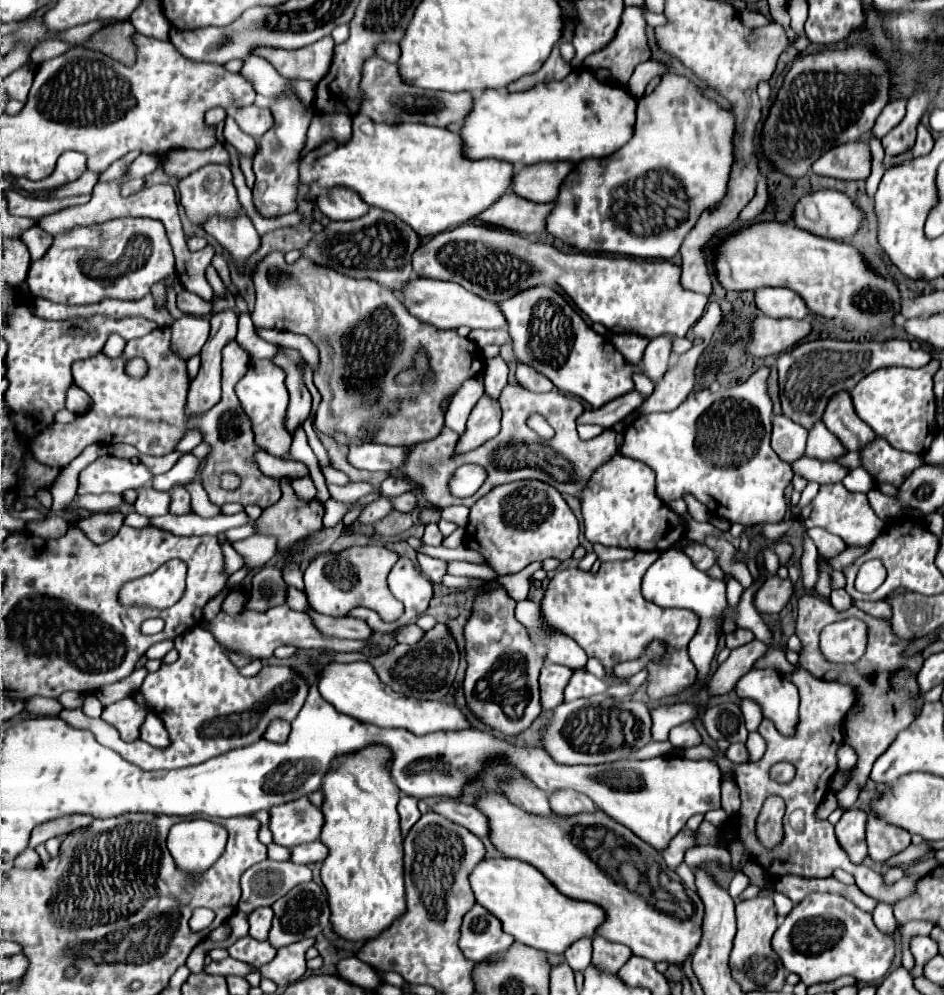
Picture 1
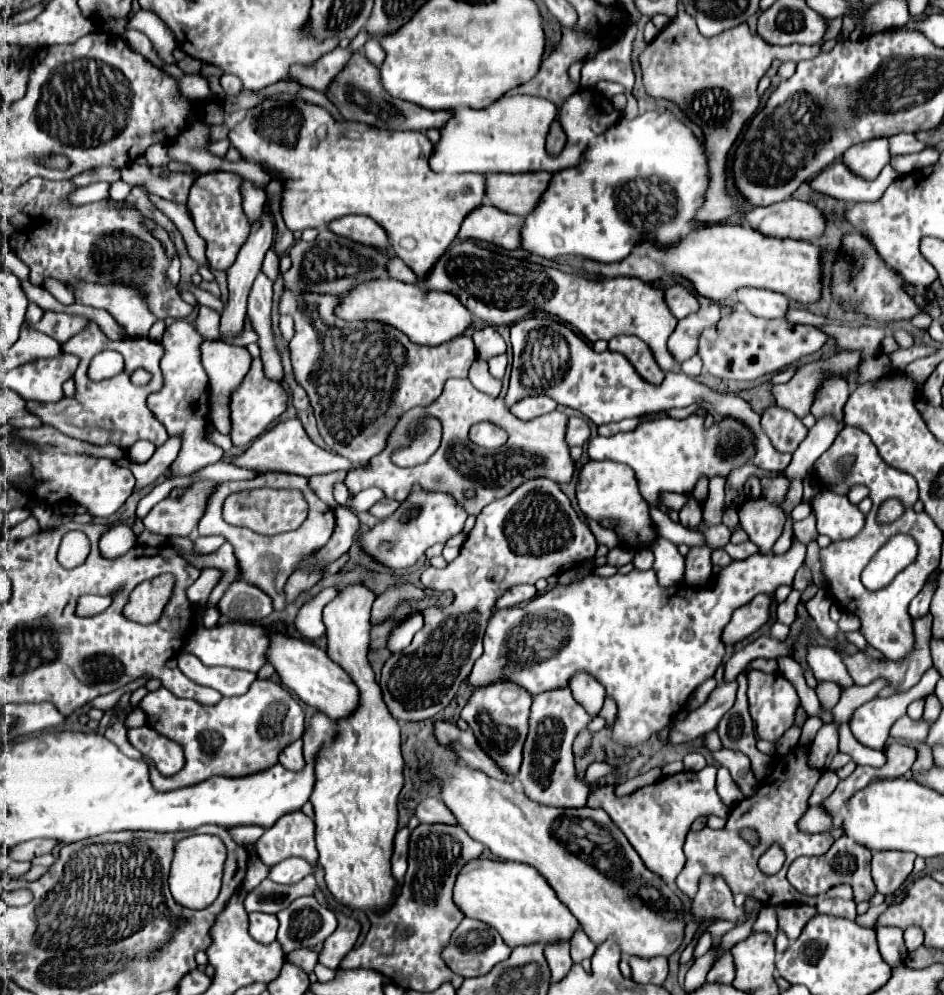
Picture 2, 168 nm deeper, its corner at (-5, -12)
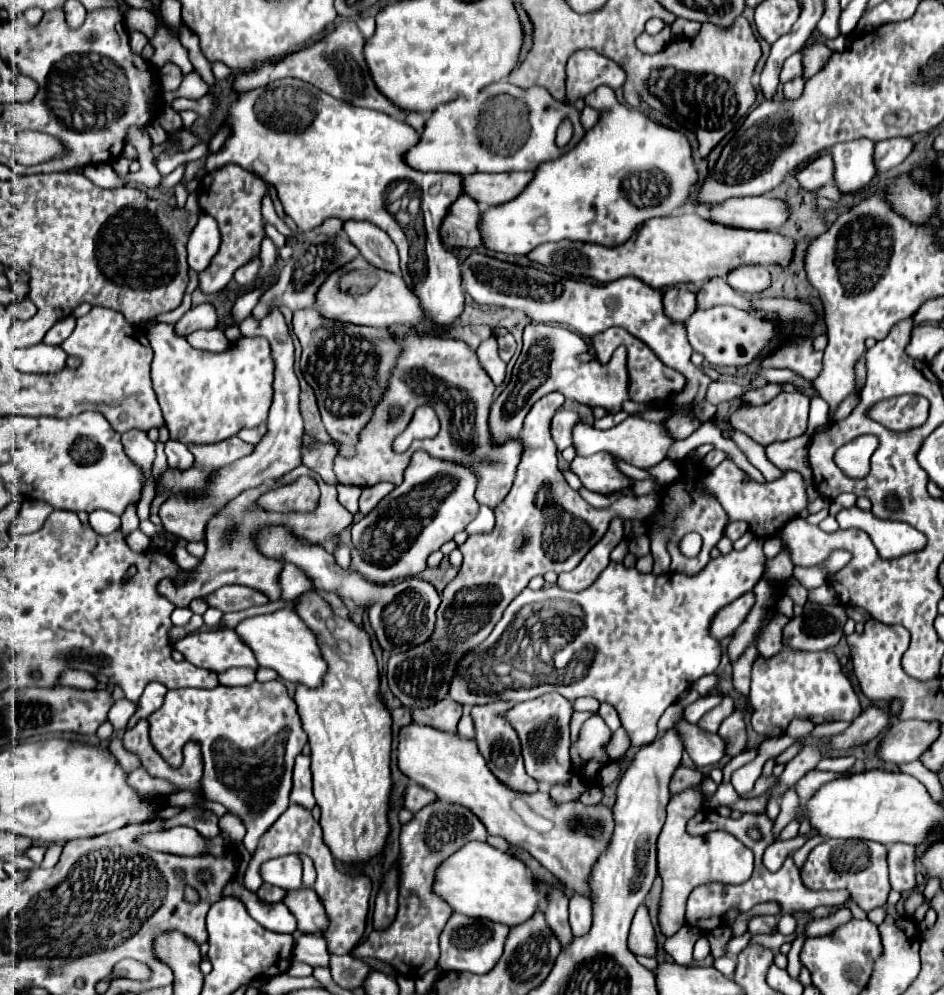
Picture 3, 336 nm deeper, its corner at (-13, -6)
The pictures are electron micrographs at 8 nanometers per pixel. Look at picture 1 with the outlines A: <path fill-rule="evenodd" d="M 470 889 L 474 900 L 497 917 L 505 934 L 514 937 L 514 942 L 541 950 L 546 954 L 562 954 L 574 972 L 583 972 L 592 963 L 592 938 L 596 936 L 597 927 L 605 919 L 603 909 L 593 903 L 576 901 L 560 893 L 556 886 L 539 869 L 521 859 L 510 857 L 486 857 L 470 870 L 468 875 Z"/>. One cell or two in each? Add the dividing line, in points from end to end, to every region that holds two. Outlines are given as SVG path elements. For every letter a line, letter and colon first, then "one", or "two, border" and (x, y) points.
A: two, border (591, 938), (589, 936), (577, 938), (562, 954)

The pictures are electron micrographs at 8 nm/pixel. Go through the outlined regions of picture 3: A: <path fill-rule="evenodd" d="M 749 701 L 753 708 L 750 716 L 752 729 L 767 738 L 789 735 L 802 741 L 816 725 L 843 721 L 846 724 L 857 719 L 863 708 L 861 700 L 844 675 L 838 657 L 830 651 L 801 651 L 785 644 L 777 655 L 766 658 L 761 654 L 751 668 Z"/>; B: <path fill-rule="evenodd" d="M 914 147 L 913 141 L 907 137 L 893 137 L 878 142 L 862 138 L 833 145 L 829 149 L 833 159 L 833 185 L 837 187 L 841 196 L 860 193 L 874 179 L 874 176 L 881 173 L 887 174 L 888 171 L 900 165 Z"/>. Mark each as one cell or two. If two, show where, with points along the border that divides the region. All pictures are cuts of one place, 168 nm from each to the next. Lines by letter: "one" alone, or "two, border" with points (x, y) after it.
A: two, border (814, 726), (807, 718), (796, 717), (785, 729), (785, 733)
B: two, border (875, 142), (872, 157), (873, 166), (877, 174)

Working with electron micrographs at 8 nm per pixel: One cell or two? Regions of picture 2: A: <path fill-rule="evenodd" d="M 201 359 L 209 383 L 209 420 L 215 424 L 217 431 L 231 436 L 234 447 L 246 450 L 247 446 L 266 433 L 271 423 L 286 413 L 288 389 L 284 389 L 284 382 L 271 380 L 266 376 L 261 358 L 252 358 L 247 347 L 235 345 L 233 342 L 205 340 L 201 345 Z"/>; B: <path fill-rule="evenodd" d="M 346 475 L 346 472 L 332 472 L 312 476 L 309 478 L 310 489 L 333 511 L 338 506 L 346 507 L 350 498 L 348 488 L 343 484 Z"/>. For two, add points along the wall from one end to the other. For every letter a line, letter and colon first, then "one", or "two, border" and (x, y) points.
A: two, border (253, 358), (241, 383), (231, 394), (229, 403), (231, 435)
B: two, border (342, 483), (338, 482), (332, 490), (333, 499), (339, 505)

